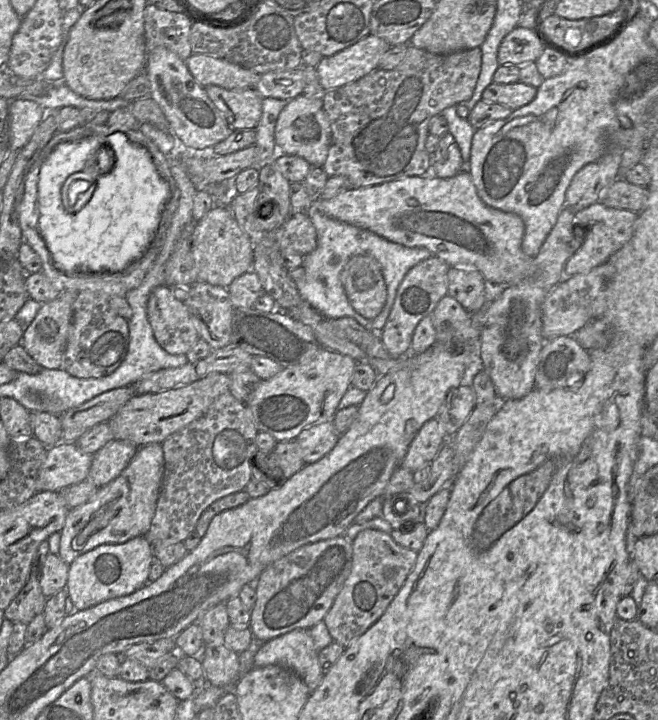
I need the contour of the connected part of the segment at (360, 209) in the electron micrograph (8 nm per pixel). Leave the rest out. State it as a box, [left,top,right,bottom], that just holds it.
[313,170,535,286]

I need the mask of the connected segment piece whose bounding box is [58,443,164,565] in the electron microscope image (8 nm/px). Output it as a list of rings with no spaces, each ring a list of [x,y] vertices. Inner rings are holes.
[[[152,443],[138,448],[127,467],[114,480],[99,487],[98,492],[86,503],[72,508],[61,530],[59,557],[69,565],[81,554],[103,544],[120,544],[144,536],[151,525],[164,476],[162,444]]]

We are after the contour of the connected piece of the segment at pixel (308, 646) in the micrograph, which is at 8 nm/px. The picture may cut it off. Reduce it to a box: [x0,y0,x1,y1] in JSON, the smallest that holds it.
[254,629,323,691]

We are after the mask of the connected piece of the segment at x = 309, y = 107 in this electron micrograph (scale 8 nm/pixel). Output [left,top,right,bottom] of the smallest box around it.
[274,94,331,167]

